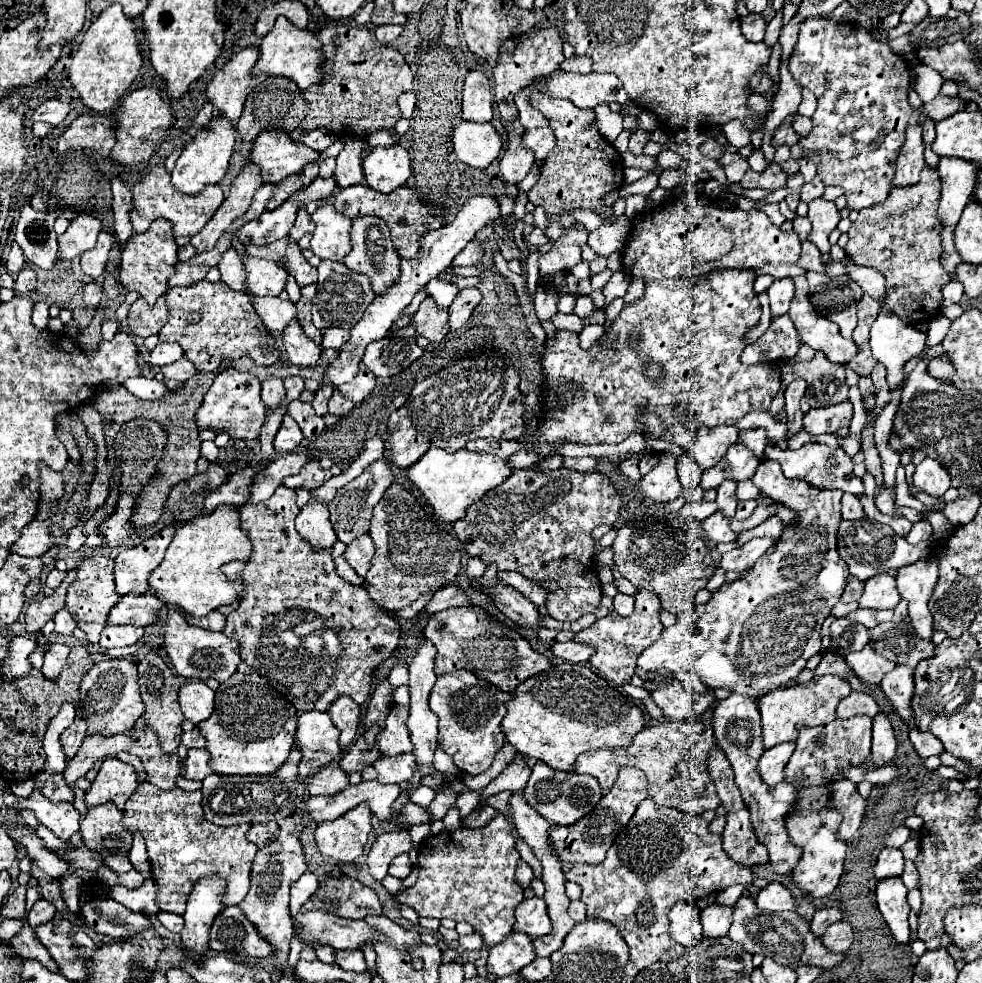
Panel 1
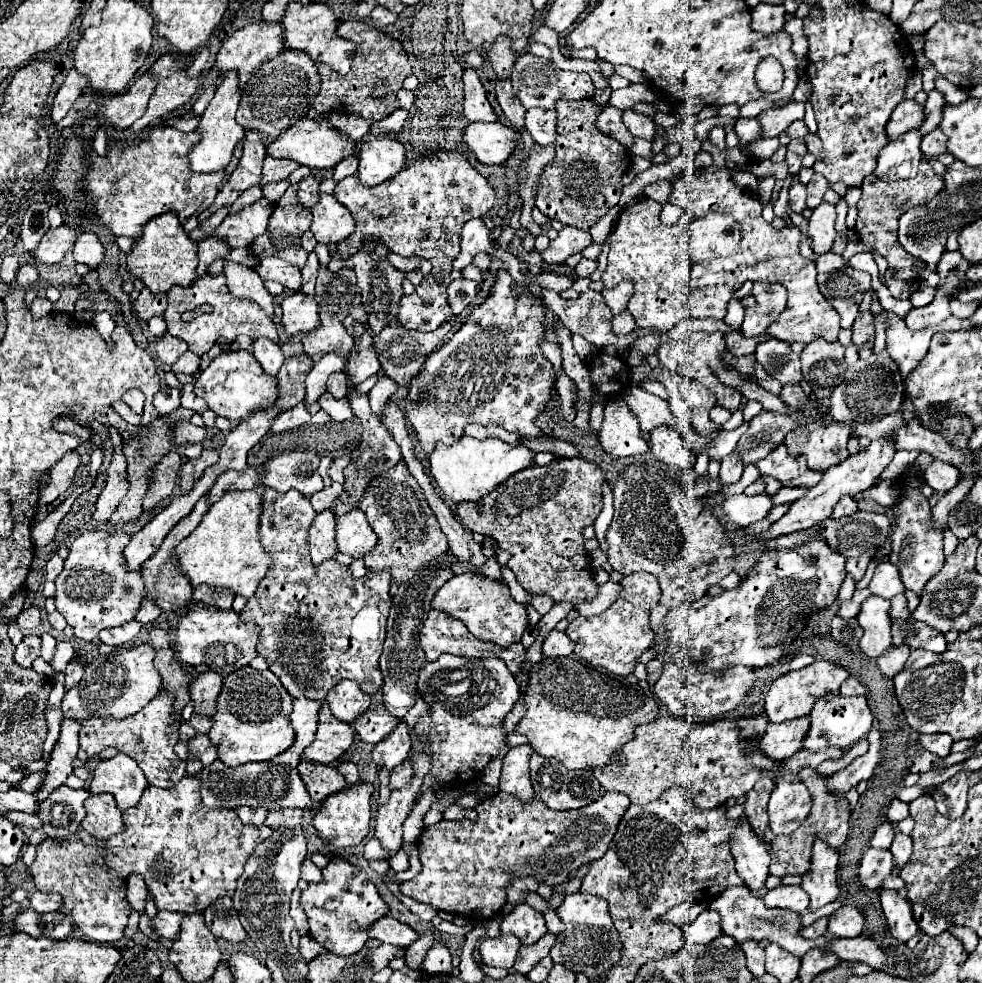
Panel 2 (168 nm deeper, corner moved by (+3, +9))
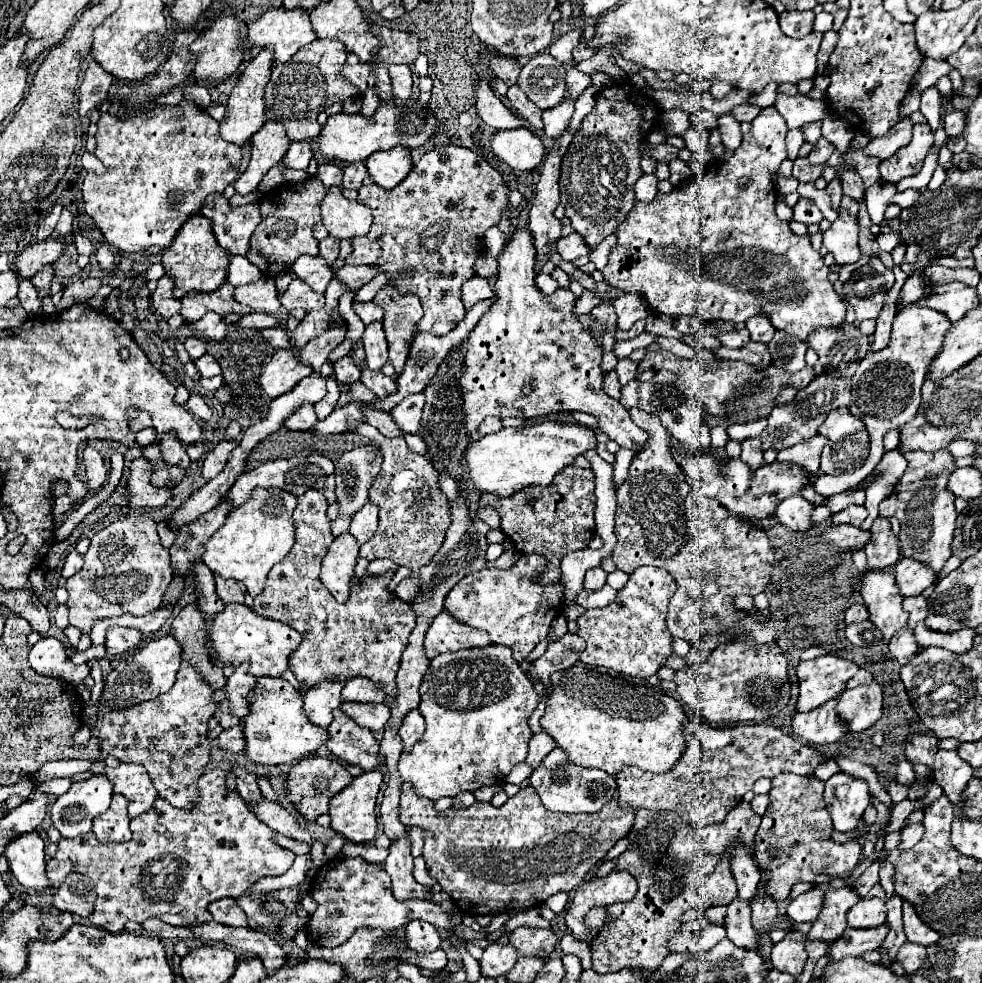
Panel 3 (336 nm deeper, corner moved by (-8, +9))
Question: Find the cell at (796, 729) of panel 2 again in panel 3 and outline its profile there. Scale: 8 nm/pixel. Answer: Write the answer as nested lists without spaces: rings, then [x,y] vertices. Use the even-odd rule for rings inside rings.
[[[836,698],[832,702],[820,706],[818,710],[810,710],[804,714],[796,714],[792,720],[794,734],[812,742],[812,744],[832,744],[844,738],[844,722],[836,718]]]

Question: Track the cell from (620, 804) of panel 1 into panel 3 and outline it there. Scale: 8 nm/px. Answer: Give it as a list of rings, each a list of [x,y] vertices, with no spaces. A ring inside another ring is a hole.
[[[404,784],[402,786],[402,800],[400,800],[400,822],[406,826],[406,828],[422,828],[424,830],[424,848],[422,848],[422,856],[426,860],[426,866],[428,866],[428,872],[430,876],[434,876],[438,880],[438,884],[442,886],[444,892],[448,892],[452,896],[452,900],[456,902],[456,906],[464,912],[464,914],[494,914],[494,912],[502,912],[502,910],[528,910],[528,908],[534,908],[534,906],[540,906],[544,904],[544,900],[556,892],[570,892],[574,888],[578,888],[586,878],[588,874],[596,868],[596,864],[606,856],[606,852],[620,840],[624,838],[630,828],[632,828],[632,822],[634,822],[634,812],[630,808],[622,808],[616,800],[610,800],[600,812],[594,812],[594,814],[560,814],[560,812],[550,812],[542,806],[540,802],[540,796],[538,792],[528,786],[528,788],[522,788],[516,796],[512,796],[504,806],[500,808],[494,808],[490,802],[474,802],[470,808],[460,808],[460,810],[444,810],[444,812],[438,812],[434,808],[434,802],[424,798],[424,796],[418,796],[412,786]]]

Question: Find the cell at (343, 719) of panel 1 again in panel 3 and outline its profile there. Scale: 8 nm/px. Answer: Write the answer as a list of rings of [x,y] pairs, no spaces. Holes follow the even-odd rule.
[[[352,678],[346,682],[342,690],[342,700],[344,702],[384,702],[386,692],[382,690],[380,684],[372,682],[370,678]]]

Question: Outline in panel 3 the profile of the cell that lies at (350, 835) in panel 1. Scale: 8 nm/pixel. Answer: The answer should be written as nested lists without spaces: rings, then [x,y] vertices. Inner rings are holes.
[[[372,770],[372,772],[362,772],[360,776],[356,776],[352,780],[352,784],[348,784],[340,794],[336,794],[330,800],[330,818],[332,818],[332,830],[342,834],[346,840],[350,842],[372,842],[376,836],[376,796],[382,784],[382,772]]]

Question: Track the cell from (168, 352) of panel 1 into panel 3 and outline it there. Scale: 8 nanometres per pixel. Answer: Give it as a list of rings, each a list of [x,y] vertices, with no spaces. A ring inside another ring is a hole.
[[[188,338],[184,342],[184,346],[186,346],[186,352],[190,354],[192,360],[196,360],[196,358],[206,354],[206,342],[204,342],[204,338]]]

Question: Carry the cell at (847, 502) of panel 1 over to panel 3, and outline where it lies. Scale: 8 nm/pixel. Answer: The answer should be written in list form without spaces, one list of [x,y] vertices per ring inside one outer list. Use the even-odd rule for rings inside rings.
[[[848,506],[846,510],[832,516],[832,524],[848,524],[848,526],[860,526],[866,520],[868,512],[864,506]]]

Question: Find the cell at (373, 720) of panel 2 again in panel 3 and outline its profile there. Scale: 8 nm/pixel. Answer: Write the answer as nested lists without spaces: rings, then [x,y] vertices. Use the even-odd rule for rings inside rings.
[[[342,702],[340,706],[352,720],[356,720],[360,726],[370,728],[372,732],[384,730],[390,708],[386,704],[360,704],[360,702]]]

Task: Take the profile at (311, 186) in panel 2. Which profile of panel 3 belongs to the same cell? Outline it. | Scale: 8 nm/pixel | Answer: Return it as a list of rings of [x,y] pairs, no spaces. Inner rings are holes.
[[[324,162],[318,166],[318,178],[326,188],[330,186],[342,186],[342,174],[344,170],[334,162]]]

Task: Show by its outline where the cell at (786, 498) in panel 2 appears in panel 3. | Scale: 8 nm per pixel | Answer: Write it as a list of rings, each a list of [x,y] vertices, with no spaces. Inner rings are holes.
[[[908,306],[896,314],[892,338],[886,350],[868,352],[860,362],[856,374],[852,376],[852,402],[850,412],[856,414],[868,428],[870,434],[870,456],[866,464],[846,476],[826,476],[820,474],[814,482],[814,490],[822,496],[834,496],[848,488],[858,486],[874,470],[874,466],[882,460],[884,444],[882,438],[888,430],[900,430],[906,422],[916,416],[920,406],[920,388],[928,372],[928,364],[942,350],[944,334],[950,328],[950,320],[942,312],[926,307]]]

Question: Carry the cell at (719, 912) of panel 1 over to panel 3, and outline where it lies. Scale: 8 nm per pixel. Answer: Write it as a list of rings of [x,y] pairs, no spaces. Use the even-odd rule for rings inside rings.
[[[698,918],[694,922],[682,924],[680,930],[668,940],[668,946],[670,952],[696,954],[712,950],[722,938],[726,938],[724,926],[710,924],[706,918]]]

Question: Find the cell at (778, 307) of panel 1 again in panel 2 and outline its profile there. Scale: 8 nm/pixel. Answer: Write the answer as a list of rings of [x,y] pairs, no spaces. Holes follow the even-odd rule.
[[[757,282],[753,286],[755,290],[751,292],[757,300],[757,306],[751,308],[749,312],[745,312],[745,320],[741,324],[741,332],[745,336],[759,336],[765,334],[769,328],[769,322],[775,322],[777,316],[781,314],[781,310],[785,308],[787,302],[787,294],[783,286],[765,286],[765,282]],[[769,288],[779,288],[779,298],[769,290]]]

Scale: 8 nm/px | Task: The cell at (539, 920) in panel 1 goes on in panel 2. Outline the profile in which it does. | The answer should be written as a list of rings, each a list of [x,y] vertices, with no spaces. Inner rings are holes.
[[[519,904],[509,916],[503,918],[501,932],[519,936],[523,944],[535,944],[537,938],[541,938],[547,932],[547,926],[541,912],[533,910],[527,904]]]

